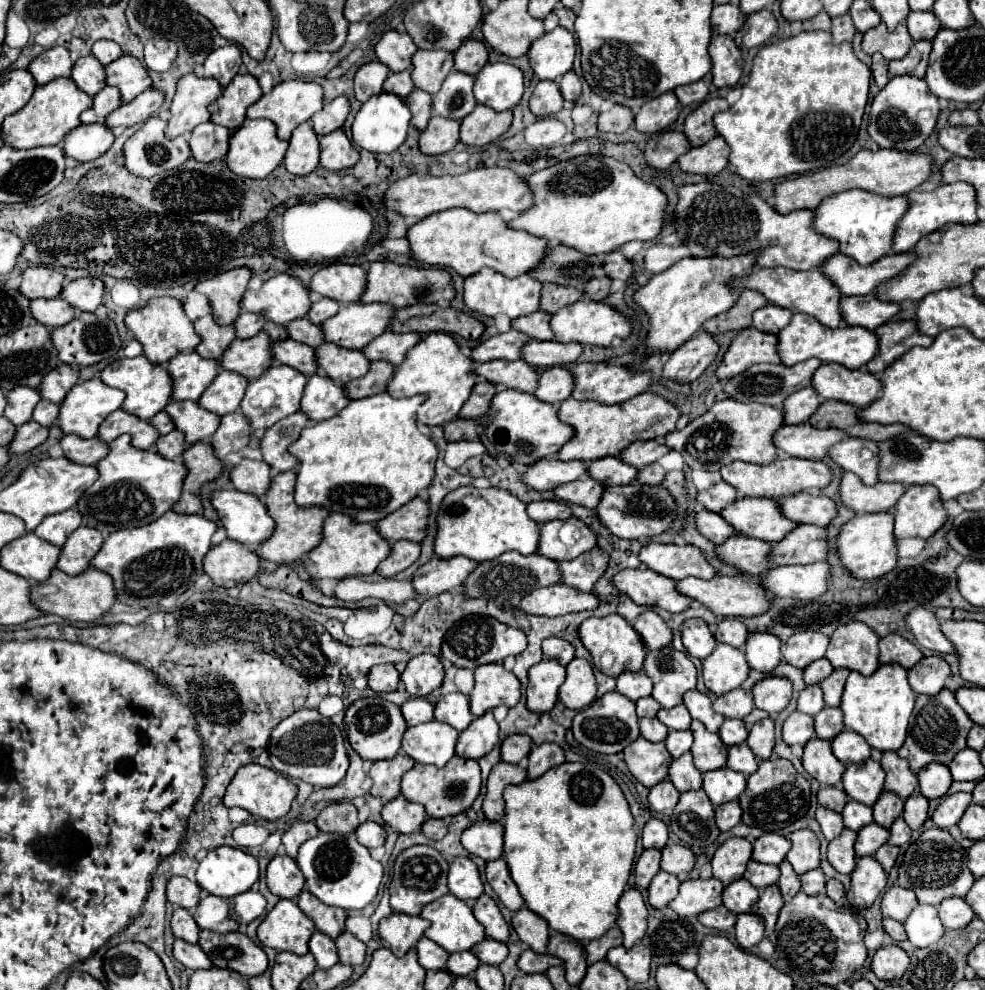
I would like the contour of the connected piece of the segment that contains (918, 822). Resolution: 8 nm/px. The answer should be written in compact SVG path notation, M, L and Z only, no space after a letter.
M915 790L907 800L905 800L905 812L903 812L903 818L907 822L907 826L911 826L913 830L919 830L925 820L927 820L927 814L929 812L929 800L919 792Z

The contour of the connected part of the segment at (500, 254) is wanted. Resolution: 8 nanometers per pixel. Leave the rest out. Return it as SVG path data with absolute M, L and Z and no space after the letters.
M451 208L447 212L437 212L435 216L419 220L417 224L409 226L405 238L409 240L413 260L443 270L451 268L463 278L479 272L485 266L507 278L529 274L529 270L545 258L549 248L547 240L529 236L529 232L523 230L509 228L505 220L495 212L475 214L465 212L463 208Z

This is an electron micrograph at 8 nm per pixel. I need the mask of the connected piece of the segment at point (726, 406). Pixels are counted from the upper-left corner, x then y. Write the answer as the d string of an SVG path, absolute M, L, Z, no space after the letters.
M731 398L715 402L703 416L691 420L683 430L673 430L665 436L665 444L677 450L689 468L715 472L735 460L751 464L769 464L777 458L777 448L771 438L773 432L783 426L783 410L767 404L741 404Z

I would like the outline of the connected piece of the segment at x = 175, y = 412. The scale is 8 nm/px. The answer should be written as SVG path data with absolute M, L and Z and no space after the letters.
M171 402L165 412L171 416L175 430L183 432L187 444L207 442L219 428L219 416L207 412L197 402Z

